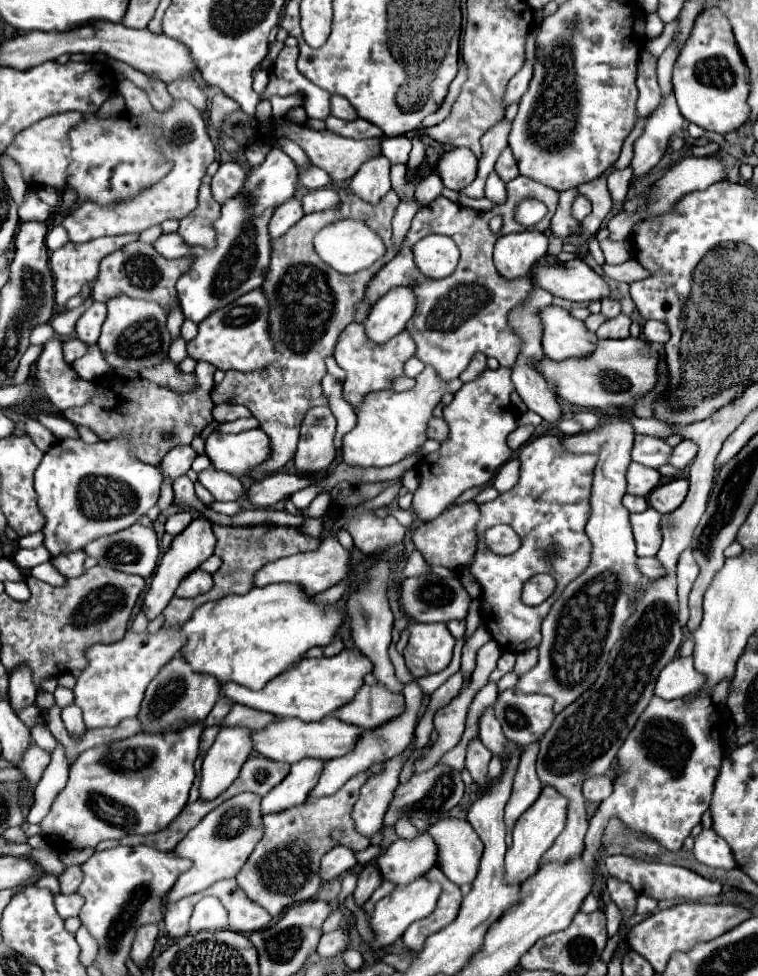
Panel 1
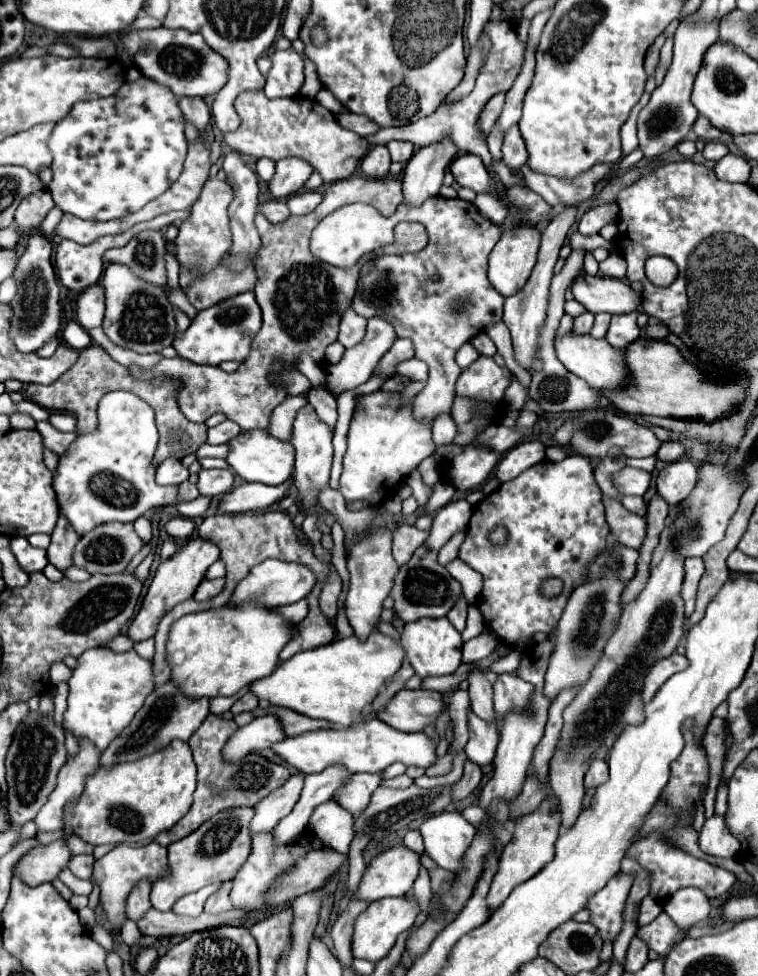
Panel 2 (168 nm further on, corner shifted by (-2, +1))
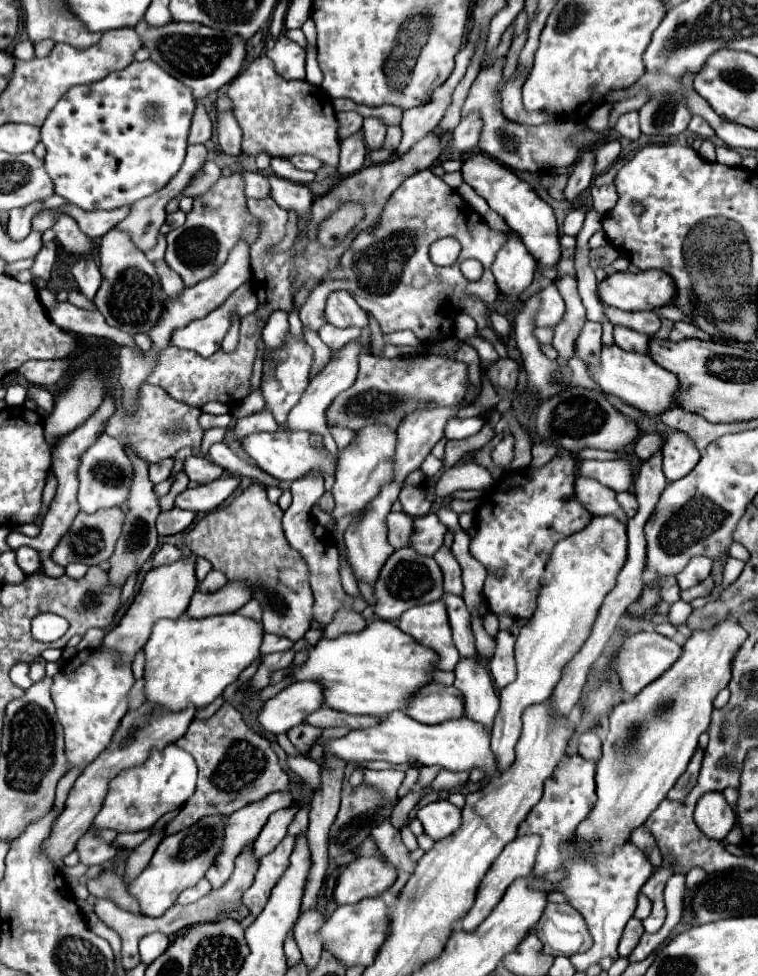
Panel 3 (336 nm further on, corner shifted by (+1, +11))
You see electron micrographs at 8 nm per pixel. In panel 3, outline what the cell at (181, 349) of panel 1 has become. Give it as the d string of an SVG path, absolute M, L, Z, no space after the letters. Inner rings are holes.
M155 261L153 265L155 265L155 271L157 271L159 279L161 279L161 287L163 287L163 291L165 291L169 297L173 297L179 289L185 287L183 281L181 281L181 277L179 277L165 261Z

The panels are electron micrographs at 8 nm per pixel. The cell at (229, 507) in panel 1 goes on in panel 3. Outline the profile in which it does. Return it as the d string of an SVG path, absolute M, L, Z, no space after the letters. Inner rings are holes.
M103 433L81 457L79 463L79 505L81 511L93 513L103 507L115 507L127 501L129 485L131 485L133 473L131 473L131 461L123 451L123 445L115 439Z

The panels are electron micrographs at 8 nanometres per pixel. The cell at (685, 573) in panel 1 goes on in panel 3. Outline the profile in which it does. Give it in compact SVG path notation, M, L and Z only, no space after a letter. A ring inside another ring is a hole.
M693 557L687 567L677 575L677 583L681 589L689 589L697 583L701 583L703 579L707 579L711 575L711 567L713 561L709 561L707 557Z

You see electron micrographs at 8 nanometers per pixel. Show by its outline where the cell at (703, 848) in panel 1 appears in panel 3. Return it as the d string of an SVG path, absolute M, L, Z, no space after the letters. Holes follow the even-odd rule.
M719 791L705 793L697 801L693 817L695 817L697 827L705 835L709 835L711 839L717 839L717 841L723 841L725 835L735 825L735 813L729 807L729 803L725 801L723 793L719 793Z

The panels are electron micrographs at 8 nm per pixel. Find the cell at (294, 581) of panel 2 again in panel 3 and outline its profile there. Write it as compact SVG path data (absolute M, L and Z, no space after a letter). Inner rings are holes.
M233 581L215 593L195 591L185 613L193 619L201 619L209 615L225 615L237 611L249 599L251 599L251 589L247 585L241 585L241 581Z

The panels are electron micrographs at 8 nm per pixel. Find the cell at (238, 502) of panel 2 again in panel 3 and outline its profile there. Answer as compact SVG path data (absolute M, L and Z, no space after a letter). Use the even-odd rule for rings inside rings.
M221 477L207 485L199 485L195 489L185 489L175 497L175 507L189 509L195 513L215 511L239 485L239 477Z

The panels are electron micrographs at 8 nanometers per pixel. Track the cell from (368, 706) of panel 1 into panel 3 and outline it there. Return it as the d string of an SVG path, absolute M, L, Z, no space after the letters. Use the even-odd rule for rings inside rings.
M429 683L417 691L405 713L425 725L439 725L443 721L461 719L465 715L463 693L455 687Z

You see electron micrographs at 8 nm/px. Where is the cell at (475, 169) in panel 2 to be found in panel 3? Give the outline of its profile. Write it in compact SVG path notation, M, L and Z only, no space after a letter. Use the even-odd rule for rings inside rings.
M471 153L463 161L461 173L463 173L463 181L469 183L481 197L485 197L489 207L497 211L507 221L507 225L521 237L527 251L537 259L539 265L545 267L557 265L561 257L561 245L559 245L559 231L553 209L531 189L529 183L521 181L511 169L505 169L503 165L499 165L491 157L485 157L483 153Z

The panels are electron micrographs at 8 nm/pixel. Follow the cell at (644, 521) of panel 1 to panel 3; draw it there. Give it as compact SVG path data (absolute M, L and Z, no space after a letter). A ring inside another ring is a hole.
M577 477L575 497L591 515L615 515L621 521L627 521L625 513L621 513L621 507L617 507L615 491L611 491L609 487L603 487L599 481Z

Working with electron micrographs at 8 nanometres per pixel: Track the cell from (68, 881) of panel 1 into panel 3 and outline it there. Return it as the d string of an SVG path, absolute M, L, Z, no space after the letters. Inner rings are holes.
M89 829L79 841L77 841L77 851L79 851L79 859L83 865L91 867L91 865L99 865L99 863L105 863L109 859L115 857L117 849L103 841L101 837L95 835L95 829Z

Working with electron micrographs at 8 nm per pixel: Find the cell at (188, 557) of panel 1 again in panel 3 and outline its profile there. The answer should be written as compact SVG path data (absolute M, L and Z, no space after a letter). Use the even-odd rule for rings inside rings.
M181 559L173 565L163 565L161 569L151 569L145 575L145 581L137 593L137 597L133 599L131 607L127 609L127 613L123 615L123 619L119 621L119 625L115 625L109 633L105 633L101 649L111 649L119 653L119 663L121 665L129 665L133 663L135 655L143 649L145 641L149 639L149 629L153 627L153 621L157 619L177 619L185 613L191 595L197 589L197 579L195 579L195 559Z

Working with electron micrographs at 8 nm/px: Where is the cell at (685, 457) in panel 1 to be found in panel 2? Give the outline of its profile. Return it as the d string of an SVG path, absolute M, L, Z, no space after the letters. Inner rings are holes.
M668 441L668 443L662 443L660 451L656 453L656 457L664 463L674 463L678 459L684 457L684 445L680 441Z

